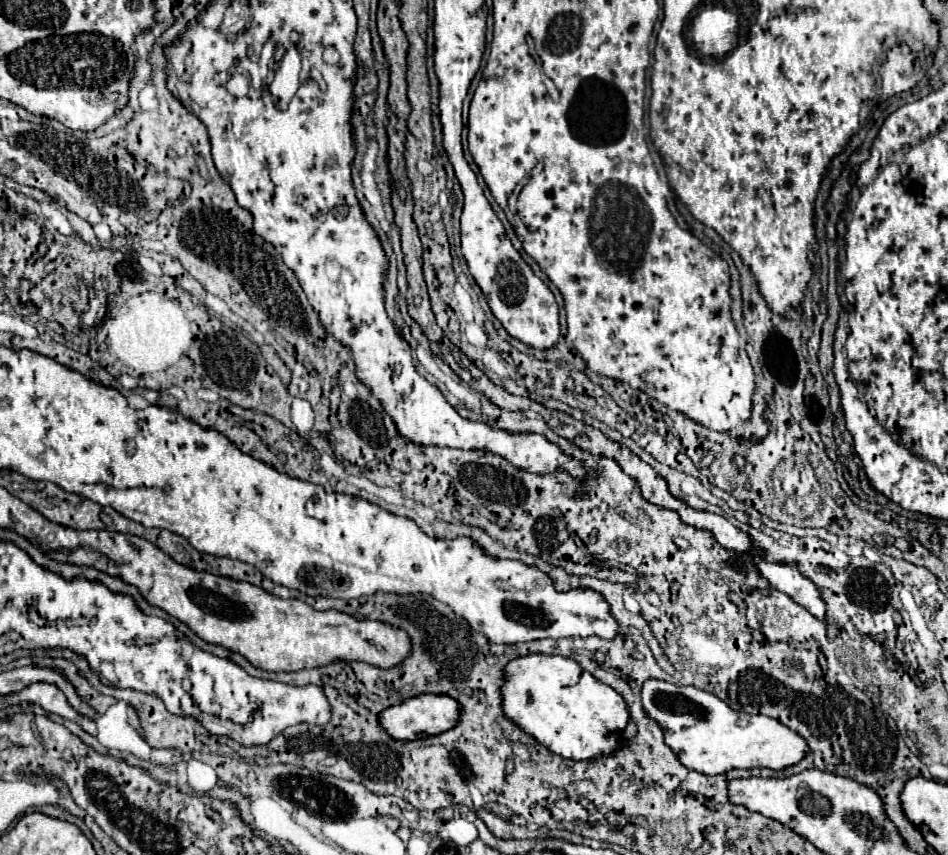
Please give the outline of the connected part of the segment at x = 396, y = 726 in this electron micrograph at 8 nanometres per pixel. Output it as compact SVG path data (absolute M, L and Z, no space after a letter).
M420 694L414 698L408 698L396 706L390 706L378 714L380 726L396 740L420 740L428 738L440 732L450 730L456 726L460 714L460 704L452 700L450 696L436 696L436 694Z

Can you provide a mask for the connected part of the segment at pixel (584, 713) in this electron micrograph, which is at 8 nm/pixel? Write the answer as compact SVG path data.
M528 654L504 666L502 712L550 752L564 758L588 760L612 752L630 722L626 702L604 682L596 680L576 660L554 654Z

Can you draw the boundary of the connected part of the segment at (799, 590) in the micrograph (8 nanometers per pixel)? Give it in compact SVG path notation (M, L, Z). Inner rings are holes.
M756 550L754 554L754 562L760 570L760 574L764 578L768 578L768 582L788 594L794 602L802 604L810 614L814 614L816 618L824 618L824 610L826 610L826 604L824 600L820 598L820 592L818 588L808 580L804 578L794 564L768 564L764 560L764 552L762 550Z

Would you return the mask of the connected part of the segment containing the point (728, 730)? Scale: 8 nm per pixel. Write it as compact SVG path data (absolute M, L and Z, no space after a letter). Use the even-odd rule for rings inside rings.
M646 680L642 686L642 706L664 732L666 746L678 760L700 774L726 774L734 768L782 770L808 754L808 744L800 734L768 716L734 712L728 704L706 690L678 686L662 680Z

